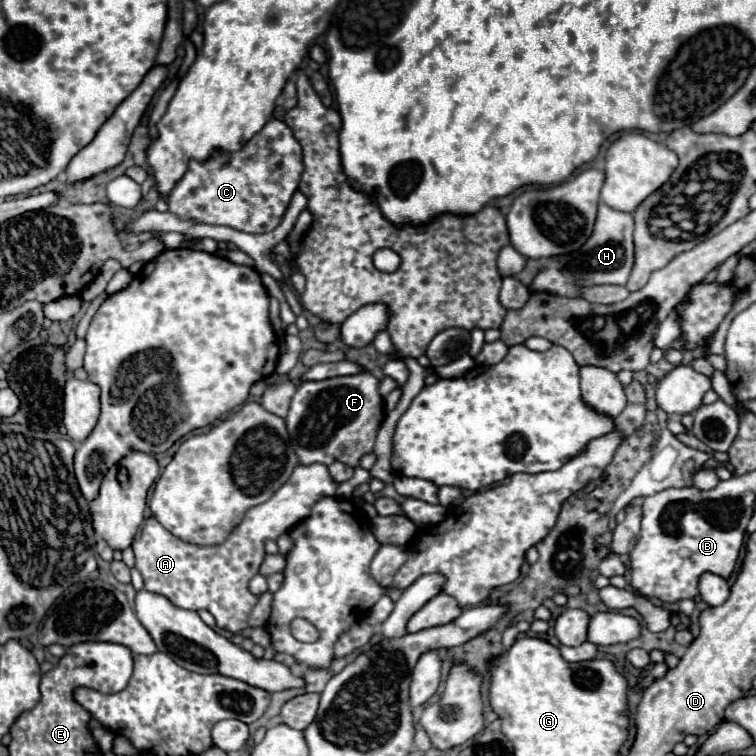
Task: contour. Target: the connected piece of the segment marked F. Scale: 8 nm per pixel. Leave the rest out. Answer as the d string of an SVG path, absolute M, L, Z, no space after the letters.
M357 373L349 377L333 377L323 381L303 381L285 417L293 451L301 465L343 461L351 467L359 465L359 459L373 451L377 429L385 417L383 397L379 395L379 379L371 373Z

